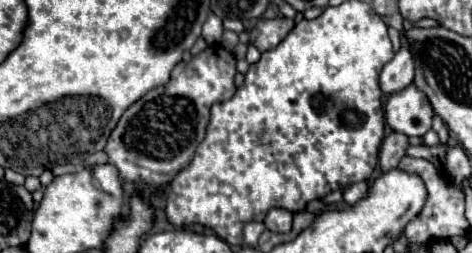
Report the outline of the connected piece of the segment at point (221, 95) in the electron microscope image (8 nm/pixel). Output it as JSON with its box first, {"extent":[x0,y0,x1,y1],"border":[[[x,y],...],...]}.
{"extent":[107,45,235,185],"border":[[[213,45],[195,55],[189,63],[177,63],[169,83],[147,91],[139,101],[135,101],[119,119],[117,127],[113,129],[107,141],[107,155],[109,163],[119,169],[119,175],[131,183],[151,183],[151,185],[165,185],[169,183],[191,159],[197,145],[205,137],[205,129],[209,123],[209,109],[213,103],[223,103],[235,93],[235,57],[223,45]]]}

